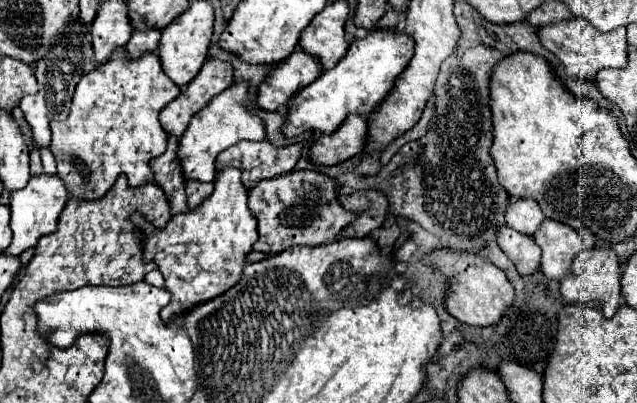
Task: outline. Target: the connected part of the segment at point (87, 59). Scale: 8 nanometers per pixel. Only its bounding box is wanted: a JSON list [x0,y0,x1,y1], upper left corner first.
[19,20,95,148]

